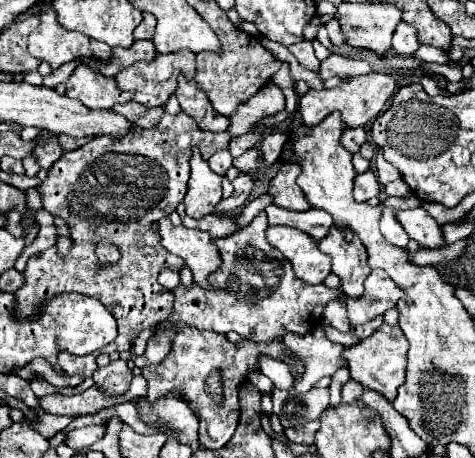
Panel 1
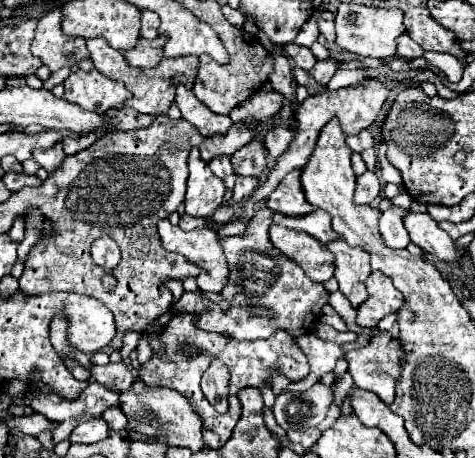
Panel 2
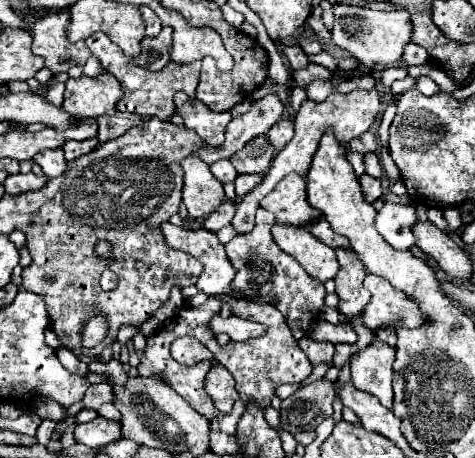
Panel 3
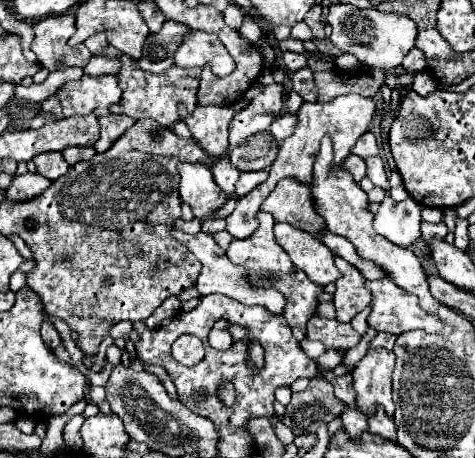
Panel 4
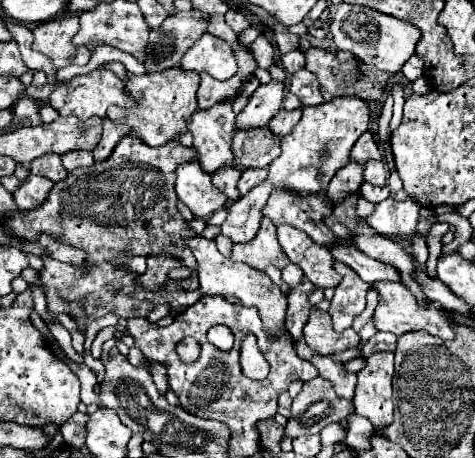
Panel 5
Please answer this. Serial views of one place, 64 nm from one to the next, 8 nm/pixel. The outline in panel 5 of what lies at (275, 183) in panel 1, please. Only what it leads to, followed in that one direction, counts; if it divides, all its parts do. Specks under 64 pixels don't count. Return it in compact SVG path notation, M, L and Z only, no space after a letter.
M278 188L270 194L266 206L262 208L262 214L268 216L276 226L278 224L290 224L302 232L306 232L314 242L322 246L330 246L334 242L344 242L332 236L328 228L324 226L324 216L330 212L330 206L322 196L300 196L296 192Z

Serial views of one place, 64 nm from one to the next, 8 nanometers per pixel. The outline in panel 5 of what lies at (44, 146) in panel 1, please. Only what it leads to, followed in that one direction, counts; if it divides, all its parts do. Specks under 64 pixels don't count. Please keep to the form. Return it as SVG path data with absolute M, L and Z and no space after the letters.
M40 156L40 158L32 160L30 172L38 174L38 176L44 176L44 178L48 178L52 182L62 180L68 174L60 156Z

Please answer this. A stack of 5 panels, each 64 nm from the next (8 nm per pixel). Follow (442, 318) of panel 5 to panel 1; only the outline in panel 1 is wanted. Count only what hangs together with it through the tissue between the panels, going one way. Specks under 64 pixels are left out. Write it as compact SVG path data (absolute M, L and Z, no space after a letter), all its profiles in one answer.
M374 268L364 282L364 294L360 298L346 298L348 318L352 324L364 324L384 314L388 308L394 308L400 296L402 290L390 280L390 276L384 270Z

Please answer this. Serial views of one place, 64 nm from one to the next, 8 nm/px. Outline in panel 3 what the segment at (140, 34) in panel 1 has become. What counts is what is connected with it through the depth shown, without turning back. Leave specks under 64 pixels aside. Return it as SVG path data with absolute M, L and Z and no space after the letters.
M140 8L144 24L146 24L146 36L158 36L162 26L160 26L160 18L156 16L156 12L152 12L150 8Z

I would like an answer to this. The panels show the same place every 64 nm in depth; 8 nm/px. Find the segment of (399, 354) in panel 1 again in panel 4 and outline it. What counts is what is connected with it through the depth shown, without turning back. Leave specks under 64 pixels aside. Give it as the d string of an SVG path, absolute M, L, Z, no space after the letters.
M370 348L366 356L354 366L354 390L362 412L372 412L380 404L390 416L394 414L392 402L392 374L394 352L386 348Z

